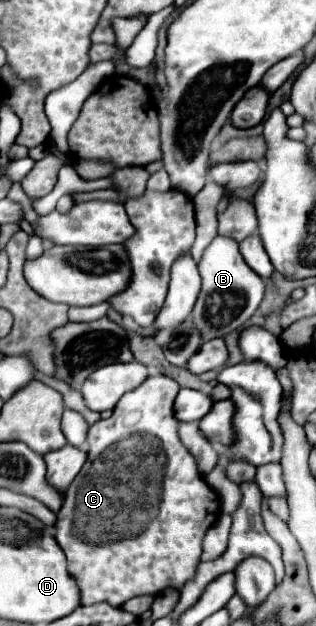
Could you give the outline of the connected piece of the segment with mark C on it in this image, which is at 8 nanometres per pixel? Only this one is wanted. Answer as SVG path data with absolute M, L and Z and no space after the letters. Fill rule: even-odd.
M151 374L147 376L147 380L131 390L129 394L125 394L111 418L107 420L99 420L97 424L93 424L89 428L89 436L87 436L87 446L89 446L89 456L87 456L87 462L81 470L81 474L77 474L77 478L71 482L71 486L67 488L65 492L65 502L63 502L63 508L59 510L57 514L57 542L59 546L63 548L65 556L67 556L67 562L69 562L69 572L77 578L79 582L79 588L81 588L81 604L93 604L93 602L109 602L111 606L123 606L129 598L133 596L139 596L139 594L159 594L161 590L169 588L169 586L175 586L175 588L181 588L189 576L195 574L197 570L197 564L199 564L199 556L201 556L201 542L203 542L203 536L205 532L209 530L209 526L217 520L219 516L219 498L217 494L205 484L205 480L201 478L201 474L197 474L197 468L195 468L195 462L193 462L193 456L185 450L185 446L181 446L179 442L179 436L177 436L177 426L179 422L175 420L173 416L173 400L179 392L179 384L165 376L165 374ZM133 436L149 436L149 438L155 438L155 440L133 440Z

